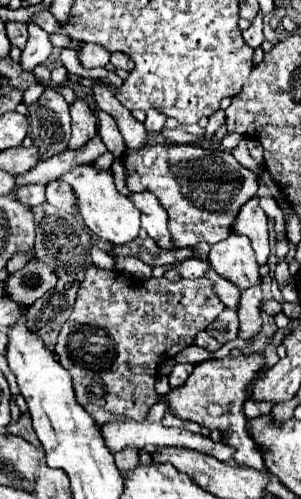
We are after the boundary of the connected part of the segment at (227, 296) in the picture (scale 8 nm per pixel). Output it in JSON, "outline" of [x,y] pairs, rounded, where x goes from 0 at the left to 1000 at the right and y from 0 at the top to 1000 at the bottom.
{"outline":[[[704,537],[678,549],[678,557],[691,557],[704,565],[711,585],[751,609],[751,617],[791,621],[791,613],[797,613],[797,581],[791,581],[791,573],[777,573],[777,565],[757,565],[731,549],[718,549]]]}

